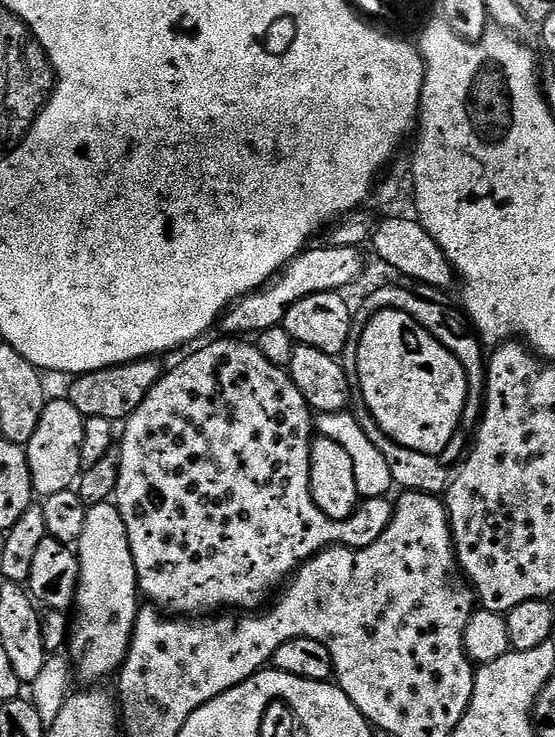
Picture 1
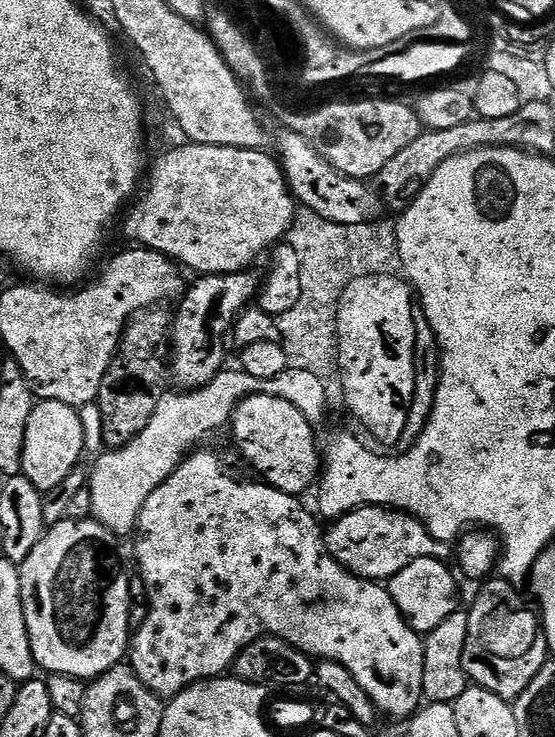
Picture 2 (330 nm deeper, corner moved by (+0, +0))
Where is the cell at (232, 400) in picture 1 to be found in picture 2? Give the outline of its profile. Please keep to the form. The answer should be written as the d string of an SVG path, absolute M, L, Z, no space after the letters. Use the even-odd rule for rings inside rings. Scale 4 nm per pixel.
M387 506L356 508L340 517L338 527L341 538L349 540L356 547L357 558L364 560L363 575L377 582L396 576L415 559L432 556L443 562L448 560L449 545L435 540L421 520L403 510Z

